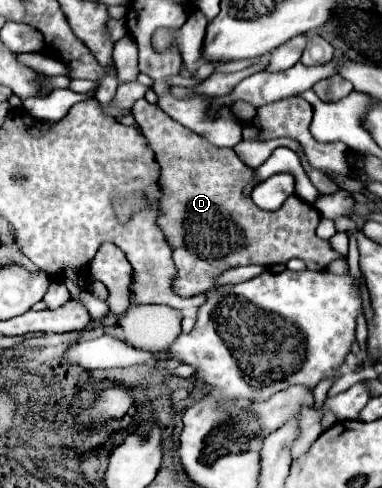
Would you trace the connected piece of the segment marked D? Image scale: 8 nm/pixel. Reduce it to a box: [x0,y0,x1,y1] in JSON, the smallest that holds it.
[132,100,341,296]

